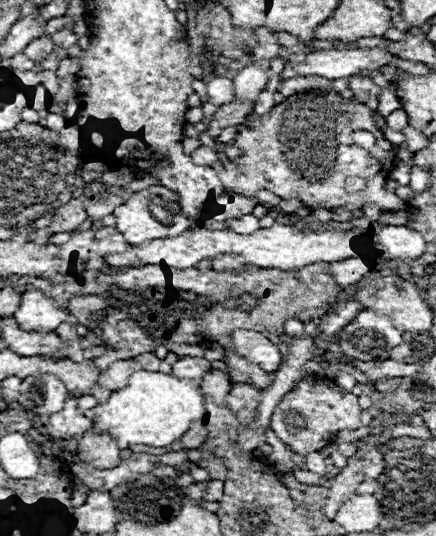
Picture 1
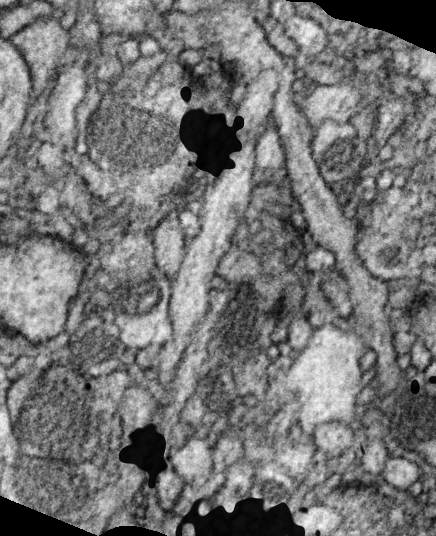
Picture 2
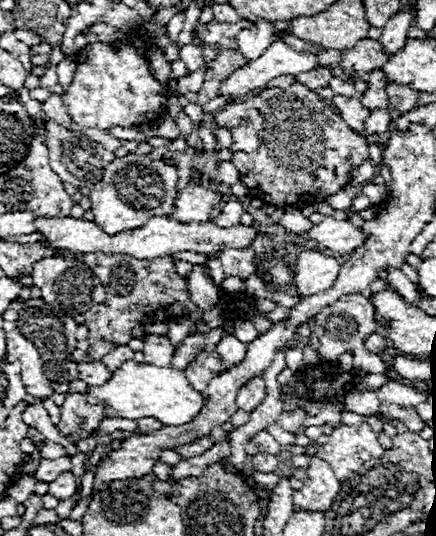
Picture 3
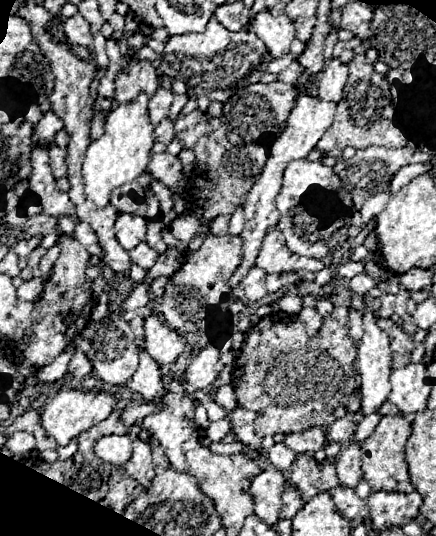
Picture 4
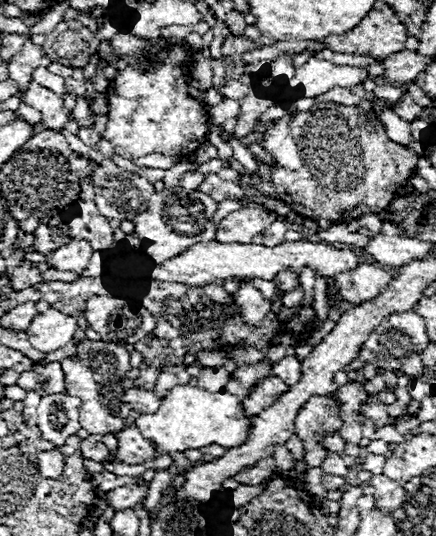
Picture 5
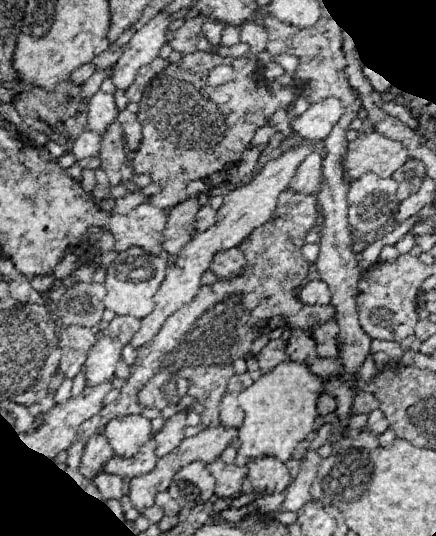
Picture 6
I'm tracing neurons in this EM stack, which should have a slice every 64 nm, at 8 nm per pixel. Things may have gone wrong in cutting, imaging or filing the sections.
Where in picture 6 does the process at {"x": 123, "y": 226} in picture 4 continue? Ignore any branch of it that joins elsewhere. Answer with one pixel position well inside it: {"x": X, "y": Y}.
{"x": 317, "y": 292}

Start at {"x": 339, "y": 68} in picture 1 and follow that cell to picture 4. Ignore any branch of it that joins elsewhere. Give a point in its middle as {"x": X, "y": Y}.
{"x": 373, "y": 363}

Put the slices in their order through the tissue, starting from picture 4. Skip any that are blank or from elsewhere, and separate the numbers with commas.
4, 3, 5, 2, 6, 1

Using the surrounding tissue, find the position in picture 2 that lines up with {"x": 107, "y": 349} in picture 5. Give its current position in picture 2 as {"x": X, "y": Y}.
{"x": 232, "y": 422}

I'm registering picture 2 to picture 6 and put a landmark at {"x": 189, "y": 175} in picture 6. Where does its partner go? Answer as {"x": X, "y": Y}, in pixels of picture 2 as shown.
{"x": 159, "y": 191}

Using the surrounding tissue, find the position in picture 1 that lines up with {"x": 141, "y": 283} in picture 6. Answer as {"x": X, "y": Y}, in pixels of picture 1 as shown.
{"x": 155, "y": 222}

